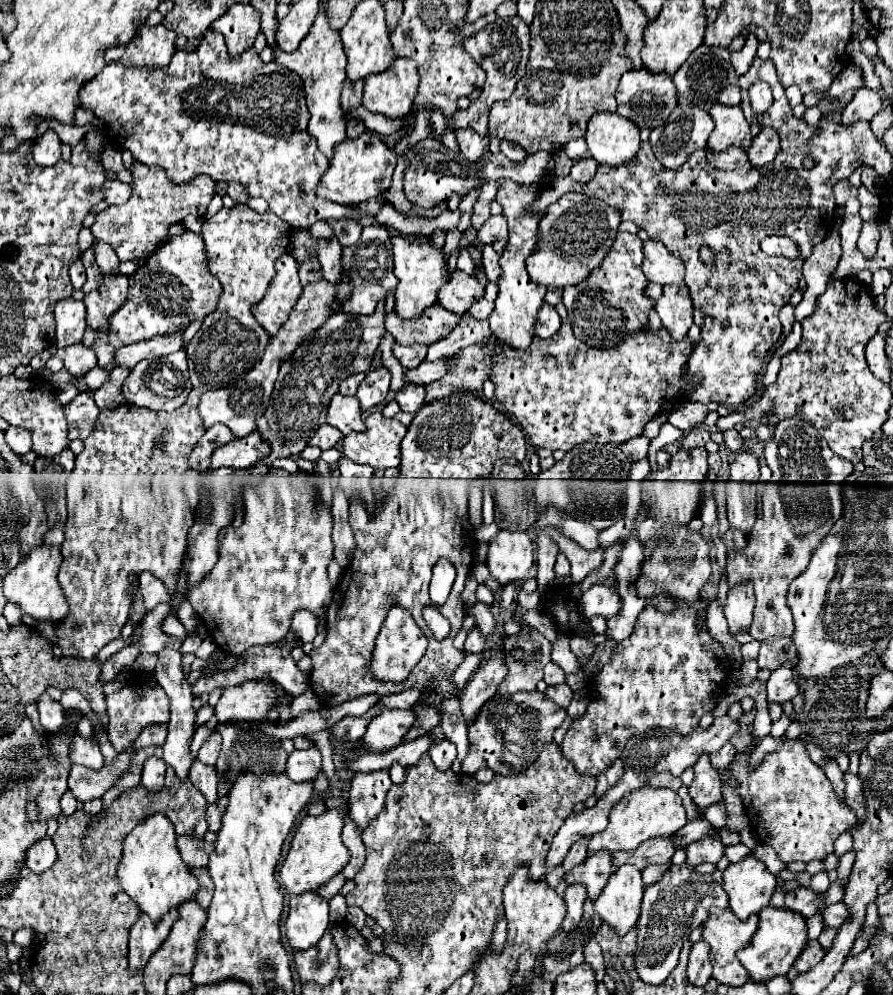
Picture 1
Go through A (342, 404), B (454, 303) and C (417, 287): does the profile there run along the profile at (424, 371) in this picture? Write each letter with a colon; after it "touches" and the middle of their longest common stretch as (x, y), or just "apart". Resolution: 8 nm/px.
A: apart
B: apart
C: apart

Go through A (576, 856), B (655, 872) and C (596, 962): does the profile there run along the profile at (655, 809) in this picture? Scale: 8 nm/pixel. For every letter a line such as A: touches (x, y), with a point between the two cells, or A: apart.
A: touches (587, 845)
B: apart
C: apart

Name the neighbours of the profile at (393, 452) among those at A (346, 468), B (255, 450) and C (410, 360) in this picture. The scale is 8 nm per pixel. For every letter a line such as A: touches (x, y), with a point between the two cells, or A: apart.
A: touches (355, 461)
B: apart
C: apart

